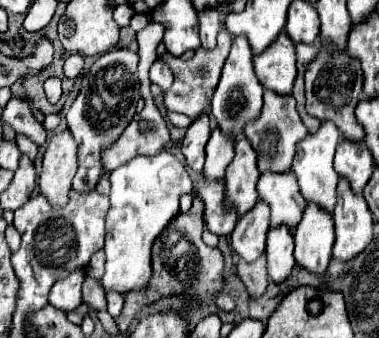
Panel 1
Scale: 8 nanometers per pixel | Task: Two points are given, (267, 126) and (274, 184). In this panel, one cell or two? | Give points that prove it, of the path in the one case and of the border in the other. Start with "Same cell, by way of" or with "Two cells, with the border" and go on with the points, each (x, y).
Two cells, with the border (260, 174), (265, 174), (265, 171), (270, 170), (278, 174), (285, 174), (287, 171), (292, 170)

